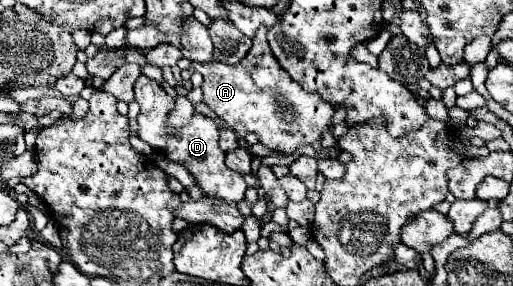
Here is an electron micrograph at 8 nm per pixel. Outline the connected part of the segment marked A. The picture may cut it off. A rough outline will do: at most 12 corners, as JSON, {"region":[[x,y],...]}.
{"region":[[266,27],[238,65],[202,73],[204,103],[240,137],[290,155],[332,105],[280,67]]}

